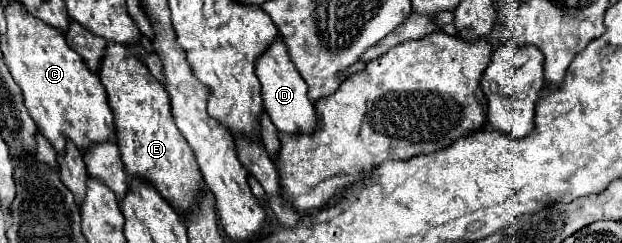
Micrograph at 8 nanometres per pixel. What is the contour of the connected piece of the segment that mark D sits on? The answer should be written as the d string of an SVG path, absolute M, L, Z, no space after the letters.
M280 37L274 41L274 45L256 61L256 75L260 77L262 85L262 101L264 109L270 115L272 123L278 127L278 131L284 131L288 135L300 135L300 133L314 133L318 125L314 103L306 95L306 83L302 81L300 73L296 71L294 63L288 59L288 49L280 41Z

